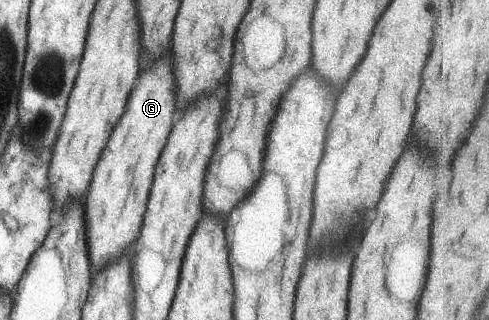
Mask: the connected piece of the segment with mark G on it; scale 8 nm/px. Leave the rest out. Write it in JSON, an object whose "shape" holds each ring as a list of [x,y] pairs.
{"shape":[[[164,52],[149,68],[139,69],[138,77],[139,83],[128,95],[124,112],[112,127],[83,197],[86,256],[91,275],[133,248],[140,234],[155,164],[177,116],[169,53]]]}

